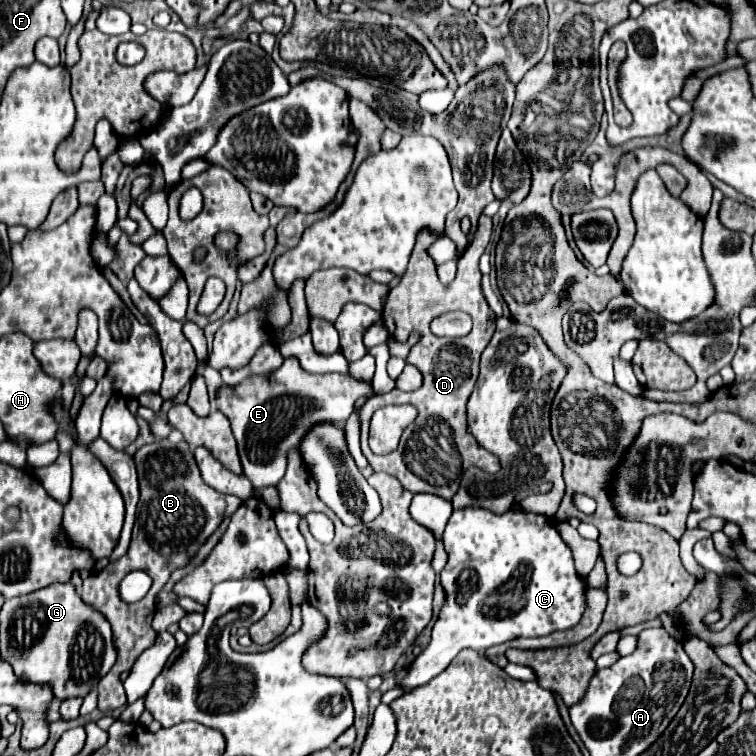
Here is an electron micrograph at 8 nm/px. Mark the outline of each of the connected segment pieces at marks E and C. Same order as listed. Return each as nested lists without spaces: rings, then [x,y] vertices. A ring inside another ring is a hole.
[[[290,356],[272,376],[252,376],[234,388],[220,388],[216,408],[230,420],[240,462],[252,486],[276,486],[286,470],[286,450],[300,446],[304,430],[316,422],[340,422],[344,426],[354,402],[364,396],[374,396],[370,380],[340,374],[340,384],[326,384],[324,374],[304,372],[298,360]]]
[[[476,506],[454,510],[444,530],[444,548],[448,552],[448,564],[440,572],[440,584],[446,598],[432,628],[430,644],[412,662],[406,676],[398,684],[404,692],[430,682],[464,648],[480,652],[518,636],[546,636],[556,630],[568,630],[580,622],[580,616],[584,612],[586,586],[574,570],[570,548],[560,538],[556,522],[552,518],[524,510],[492,514],[490,510]]]

